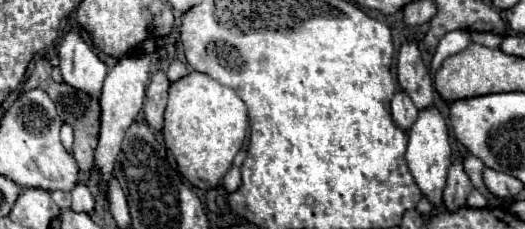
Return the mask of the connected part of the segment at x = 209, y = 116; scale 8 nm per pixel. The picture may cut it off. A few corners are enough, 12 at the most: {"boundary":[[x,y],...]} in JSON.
{"boundary":[[202,72],[172,82],[162,126],[208,190],[242,148],[246,104]]}

